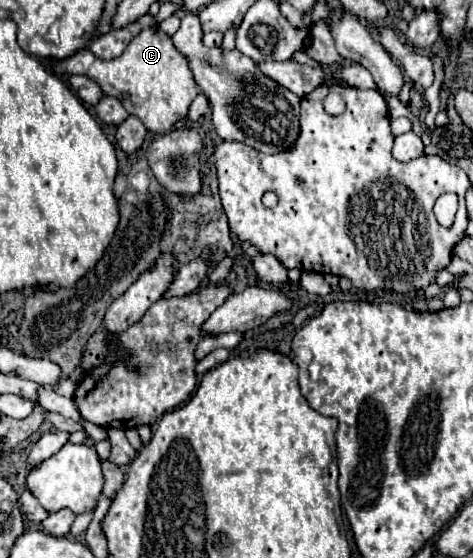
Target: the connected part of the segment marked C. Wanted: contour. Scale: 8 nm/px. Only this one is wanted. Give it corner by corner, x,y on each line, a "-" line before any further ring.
158,25
140,31
128,43
124,53
116,59
104,61
92,55
90,51
78,51
78,53
88,55
74,55
72,59
58,63
56,69
62,73
84,73
90,79
94,79
102,87
104,95
120,99
124,109
130,115
136,115
144,123
144,127
158,137
168,133
178,119
186,117
190,103
200,93
198,85
194,83
192,71
188,69
186,57
182,57
174,49
170,37

